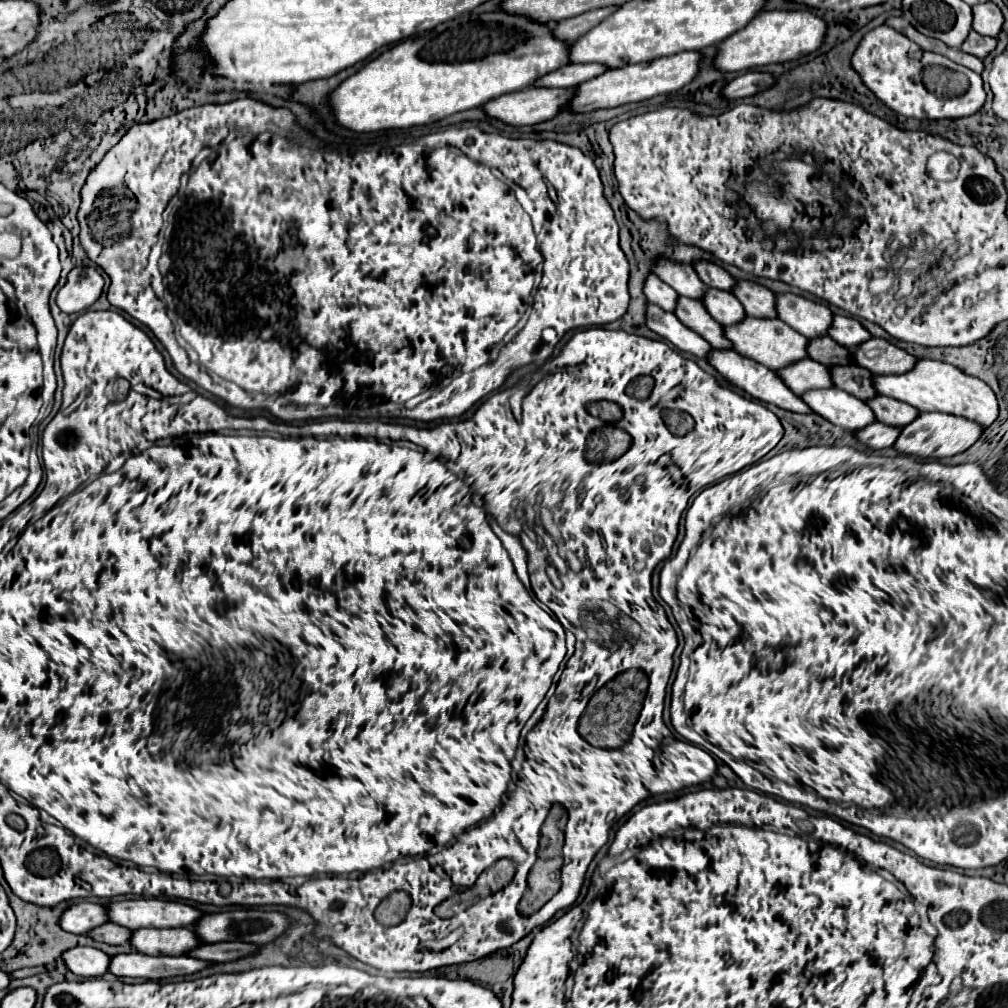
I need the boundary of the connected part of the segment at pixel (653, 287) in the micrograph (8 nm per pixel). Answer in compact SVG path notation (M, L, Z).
M656 274L646 276L646 280L644 280L644 296L646 296L648 302L658 304L660 308L664 308L668 312L674 312L676 298L678 298L678 294L668 284L664 284Z

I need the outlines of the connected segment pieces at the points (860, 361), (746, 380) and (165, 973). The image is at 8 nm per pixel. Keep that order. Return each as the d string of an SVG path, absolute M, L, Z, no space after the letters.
M870 338L862 344L858 344L858 348L854 348L850 352L850 356L852 356L854 364L868 368L872 374L904 374L910 368L914 368L914 362L916 362L916 358L910 356L906 350L902 350L902 348L898 348L892 342L882 340L882 338Z
M712 348L710 350L710 356L706 356L708 364L712 368L716 368L728 382L732 382L734 386L738 386L740 390L752 394L754 398L762 400L762 402L768 402L768 404L774 404L774 406L780 406L784 410L790 410L790 412L798 412L798 414L810 414L812 410L780 380L780 376L776 372L770 372L770 368L762 368L762 364L754 364L754 360L746 360L746 356L738 356L738 352L734 350L716 350Z
M130 952L112 956L108 972L112 972L118 978L162 980L162 978L194 974L206 968L208 964L210 962L196 960L190 956L142 956L138 952Z

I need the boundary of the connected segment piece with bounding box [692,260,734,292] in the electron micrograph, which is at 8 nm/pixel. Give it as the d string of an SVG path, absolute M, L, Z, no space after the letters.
M698 260L692 264L694 270L698 272L700 280L710 286L710 288L720 288L720 290L732 290L734 286L734 278L724 270L720 268L718 264L712 264L712 262L706 262L706 260Z

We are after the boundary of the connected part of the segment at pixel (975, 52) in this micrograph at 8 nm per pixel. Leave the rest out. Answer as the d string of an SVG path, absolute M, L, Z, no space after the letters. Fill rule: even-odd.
M970 32L968 38L966 38L966 42L962 42L960 50L962 50L962 52L968 52L968 54L972 54L972 56L978 56L980 60L984 60L986 54L994 50L994 46L996 46L996 38Z

